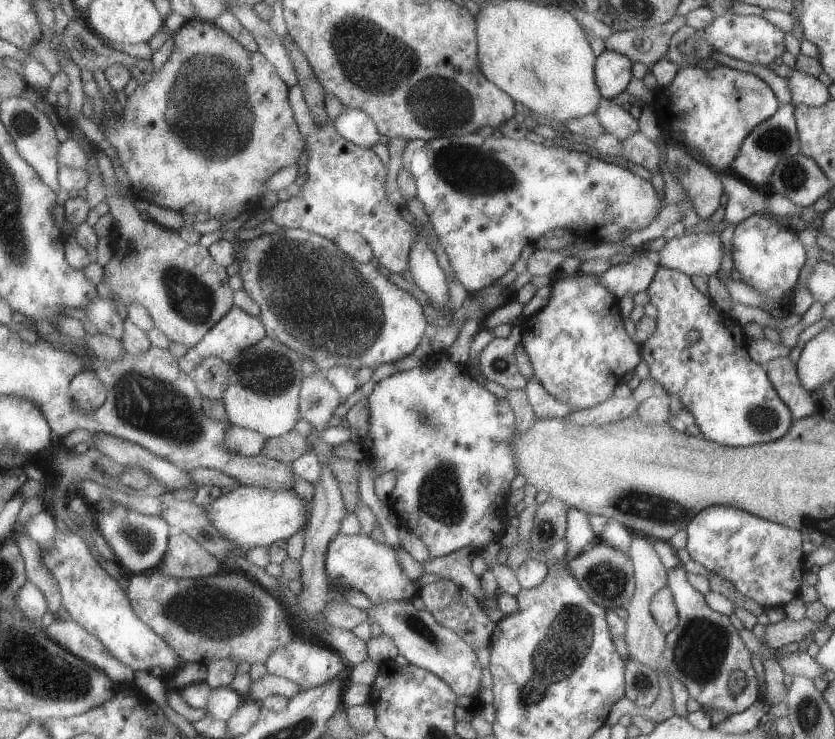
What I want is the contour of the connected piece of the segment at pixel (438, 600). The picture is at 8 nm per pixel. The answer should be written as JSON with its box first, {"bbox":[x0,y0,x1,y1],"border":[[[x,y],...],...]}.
{"bbox":[419,578,498,649],"border":[[[441,578],[437,582],[419,590],[419,595],[425,602],[426,608],[435,615],[435,618],[444,627],[457,632],[473,648],[478,649],[480,646],[491,646],[498,622],[487,616],[487,613],[480,605],[479,599],[468,588],[460,586],[454,580]]]}

